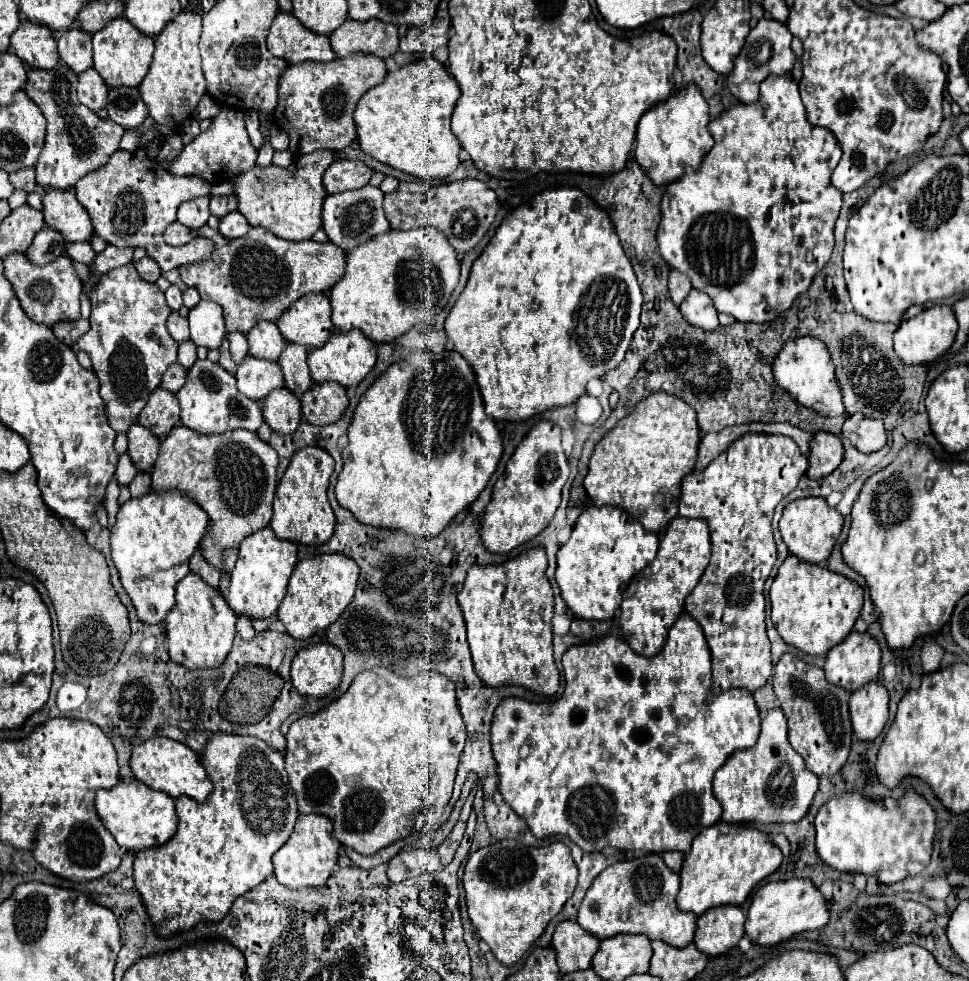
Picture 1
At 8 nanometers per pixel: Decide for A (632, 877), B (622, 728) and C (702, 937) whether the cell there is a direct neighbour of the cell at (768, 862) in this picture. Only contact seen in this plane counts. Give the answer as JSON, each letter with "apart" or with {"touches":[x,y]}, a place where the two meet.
{"A":{"touches":[676,902]},"B":{"touches":[698,834]},"C":{"touches":[719,905]}}

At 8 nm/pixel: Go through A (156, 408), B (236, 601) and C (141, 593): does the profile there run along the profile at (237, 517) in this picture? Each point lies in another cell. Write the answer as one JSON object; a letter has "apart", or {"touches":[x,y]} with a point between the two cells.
{"A":{"touches":[170,430]},"B":{"touches":[252,533]},"C":{"touches":[188,497]}}

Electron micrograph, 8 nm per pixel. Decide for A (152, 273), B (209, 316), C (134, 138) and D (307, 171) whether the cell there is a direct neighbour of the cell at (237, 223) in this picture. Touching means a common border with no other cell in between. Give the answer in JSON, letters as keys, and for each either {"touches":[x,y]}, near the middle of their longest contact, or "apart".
{"A":"apart","B":"apart","C":"apart","D":{"touches":[244,217]}}

